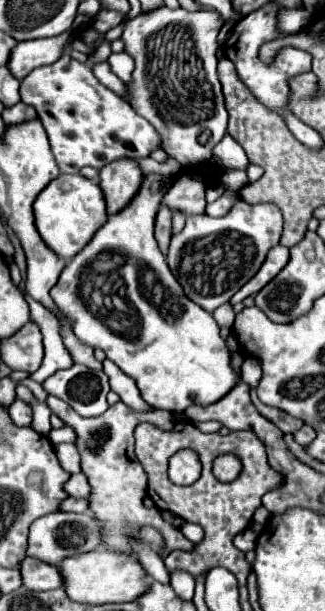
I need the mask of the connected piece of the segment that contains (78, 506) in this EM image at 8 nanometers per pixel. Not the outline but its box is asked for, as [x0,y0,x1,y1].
[61,498,89,512]

